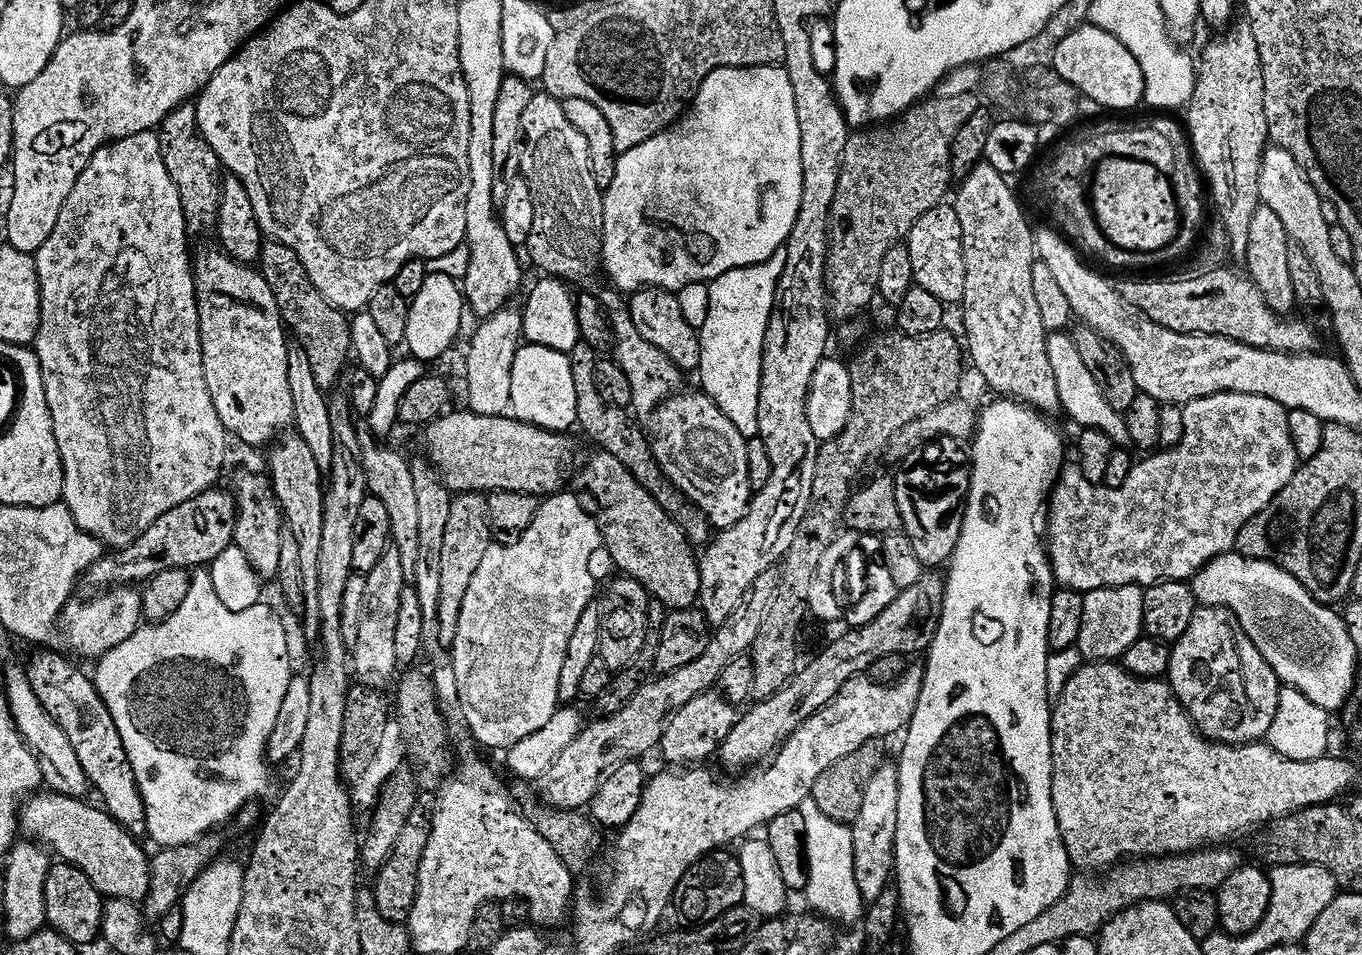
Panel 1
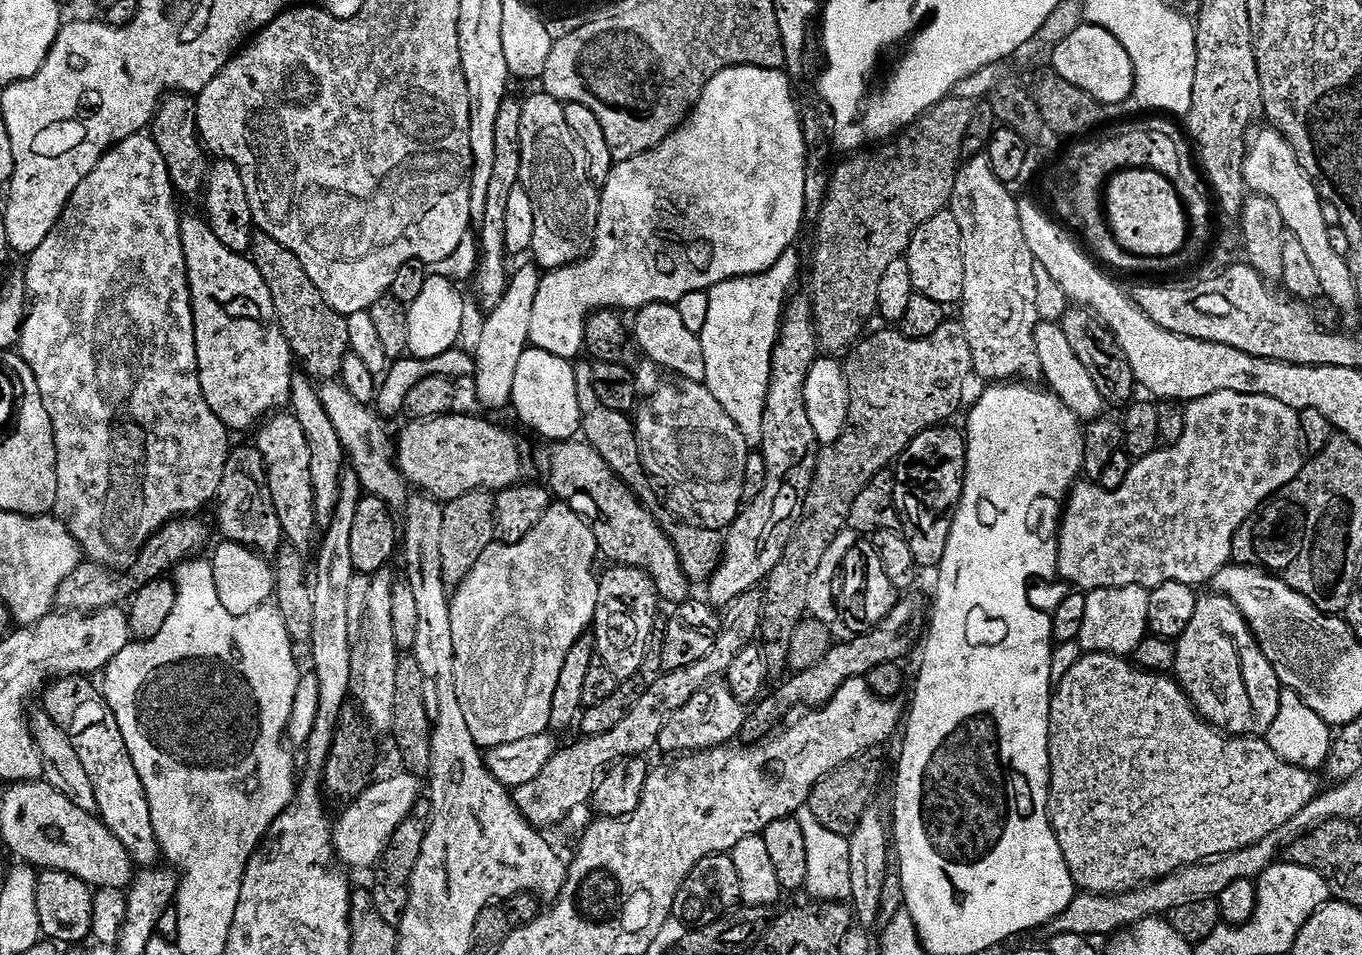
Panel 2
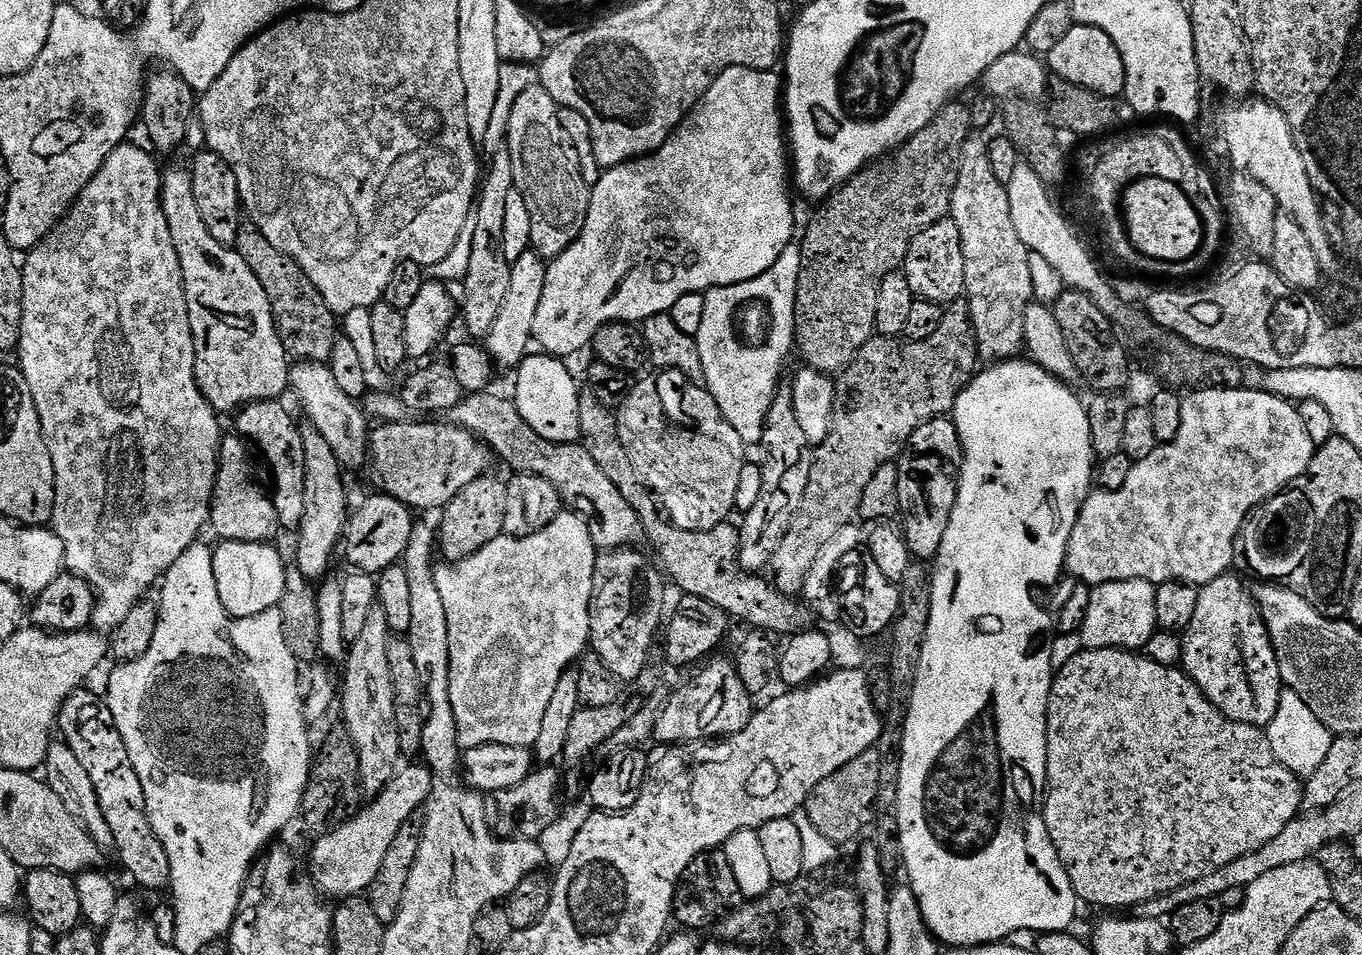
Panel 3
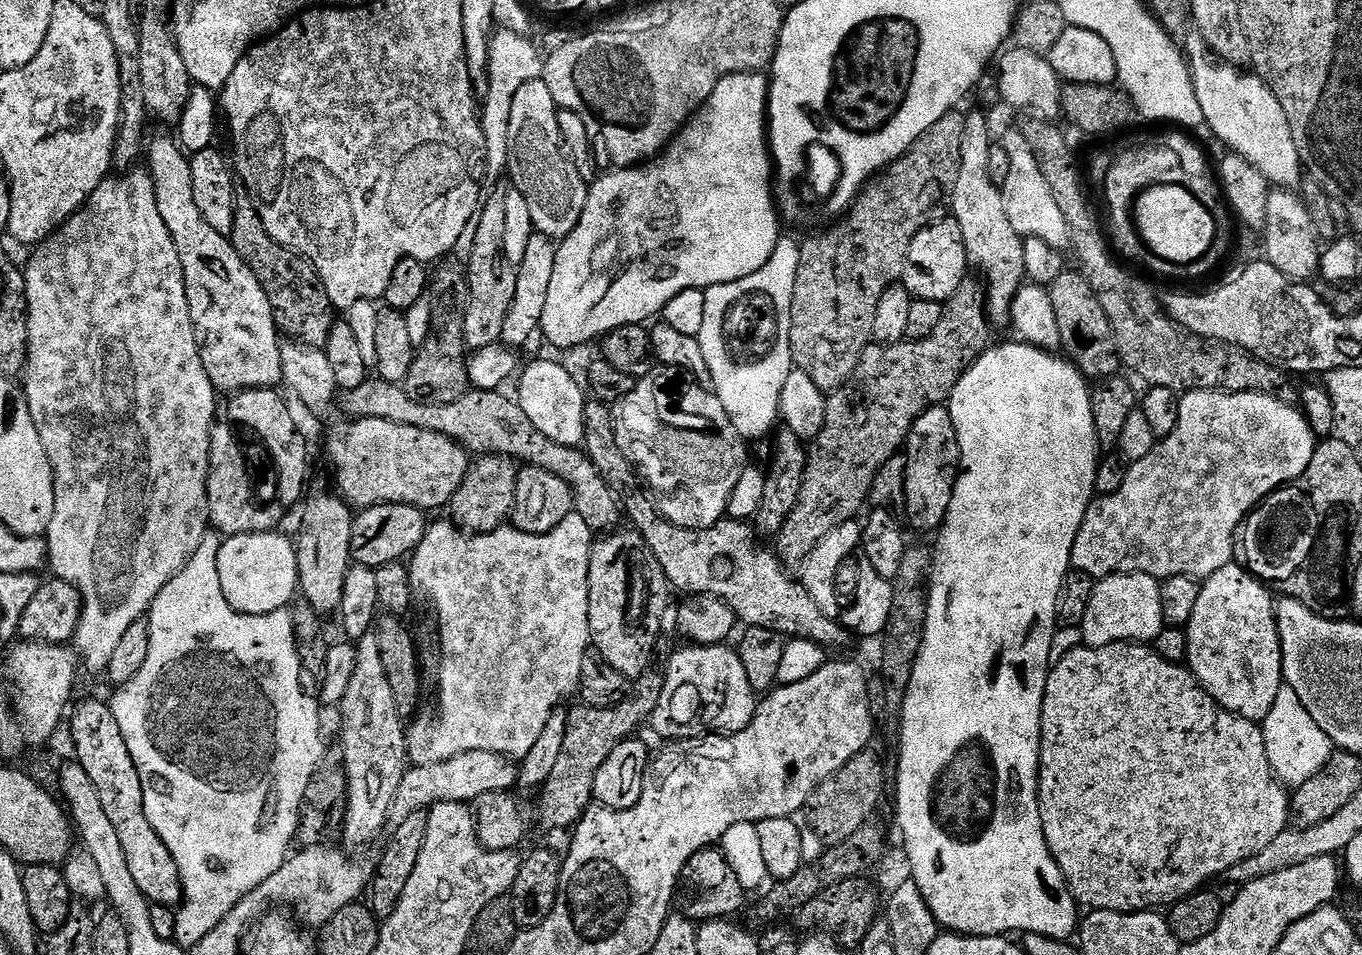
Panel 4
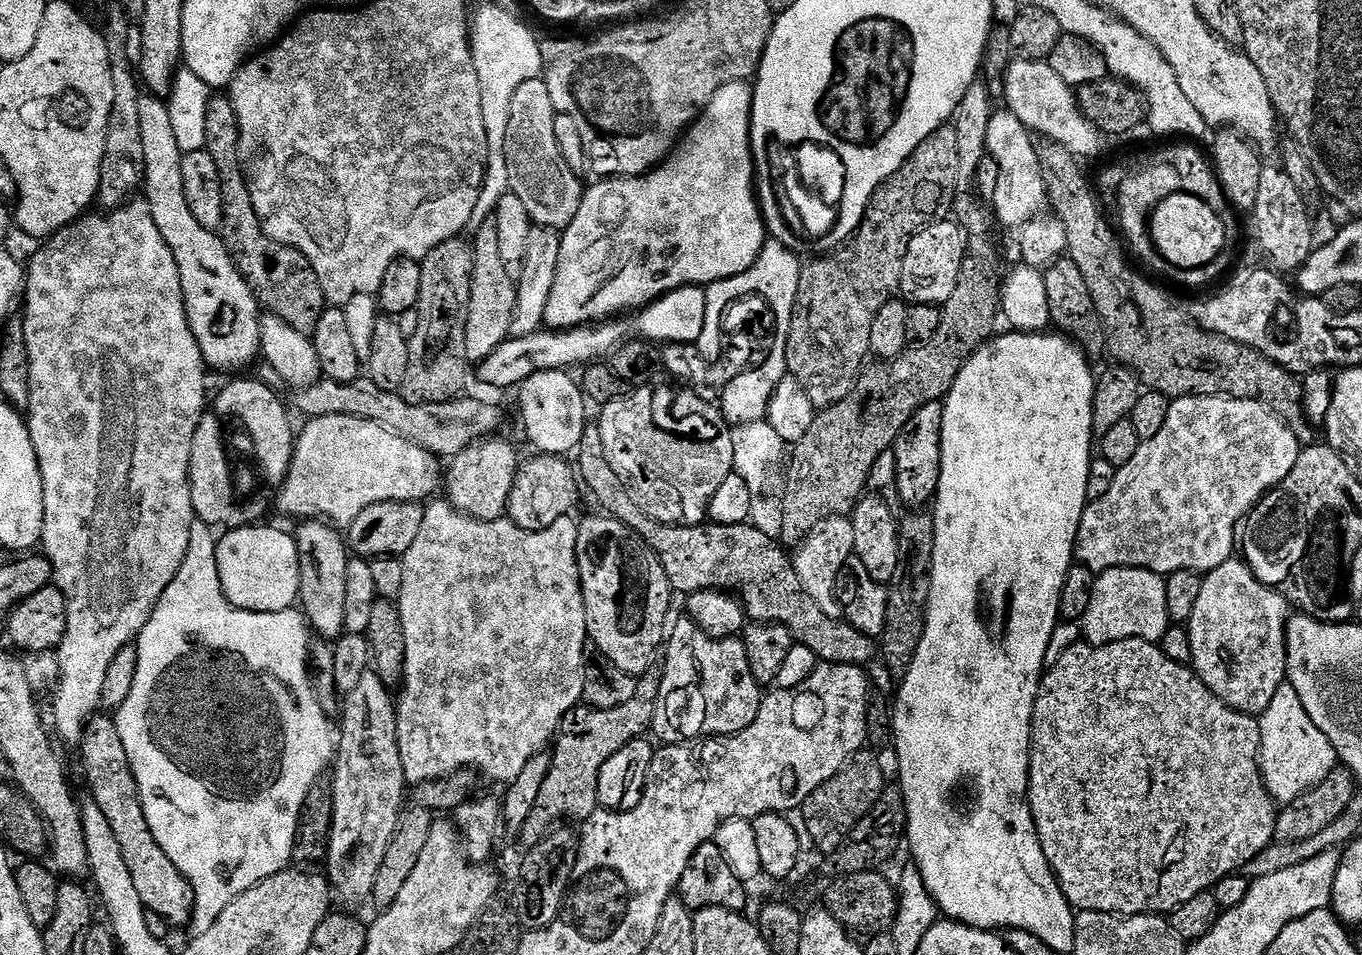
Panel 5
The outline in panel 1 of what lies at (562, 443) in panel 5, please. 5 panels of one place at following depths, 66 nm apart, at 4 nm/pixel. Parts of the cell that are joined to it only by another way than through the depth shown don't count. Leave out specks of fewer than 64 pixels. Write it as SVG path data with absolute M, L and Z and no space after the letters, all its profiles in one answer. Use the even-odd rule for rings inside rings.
M525 343L514 358L514 378L510 385L511 415L547 432L567 433L577 427L578 398L574 395L574 374L567 352Z

